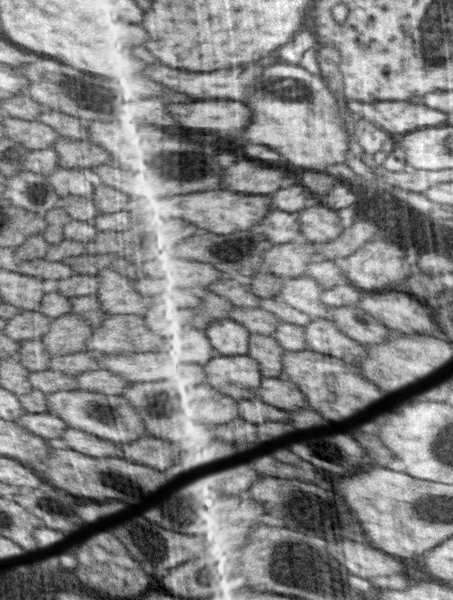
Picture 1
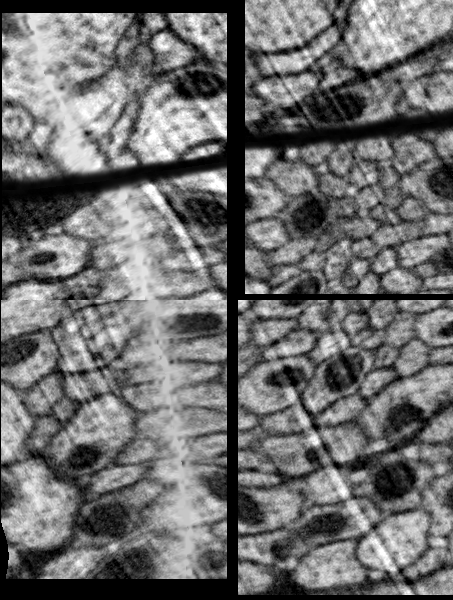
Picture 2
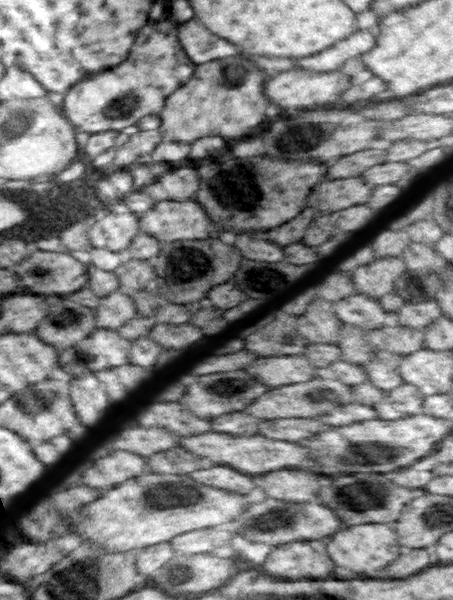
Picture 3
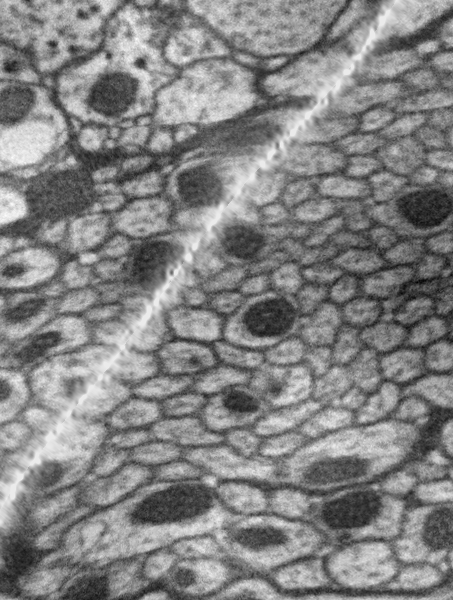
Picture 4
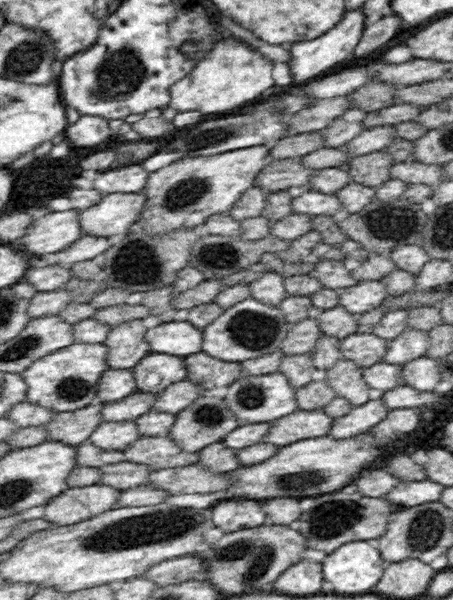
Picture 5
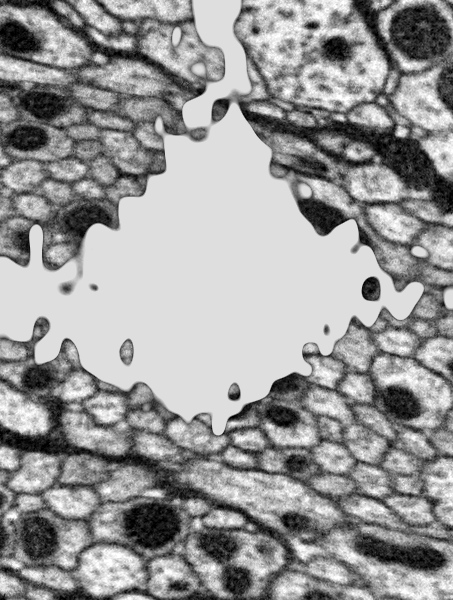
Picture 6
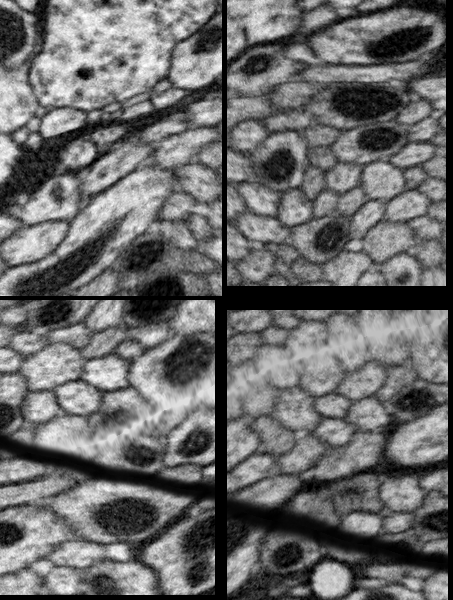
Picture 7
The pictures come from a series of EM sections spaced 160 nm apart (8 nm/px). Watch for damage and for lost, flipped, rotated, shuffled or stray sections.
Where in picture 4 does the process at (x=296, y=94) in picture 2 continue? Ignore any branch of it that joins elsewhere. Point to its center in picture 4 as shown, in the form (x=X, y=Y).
(x=320, y=72)

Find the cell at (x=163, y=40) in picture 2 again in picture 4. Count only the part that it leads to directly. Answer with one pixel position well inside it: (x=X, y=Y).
(x=193, y=42)

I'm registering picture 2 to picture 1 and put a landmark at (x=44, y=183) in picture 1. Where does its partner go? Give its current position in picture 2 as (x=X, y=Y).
(x=413, y=140)

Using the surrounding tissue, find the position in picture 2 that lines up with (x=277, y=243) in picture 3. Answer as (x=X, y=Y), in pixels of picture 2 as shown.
(x=294, y=174)

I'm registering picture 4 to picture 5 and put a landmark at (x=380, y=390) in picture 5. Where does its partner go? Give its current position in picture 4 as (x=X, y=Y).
(x=380, y=381)

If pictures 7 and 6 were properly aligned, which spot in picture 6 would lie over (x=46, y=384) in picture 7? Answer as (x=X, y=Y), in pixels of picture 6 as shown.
(x=367, y=366)

